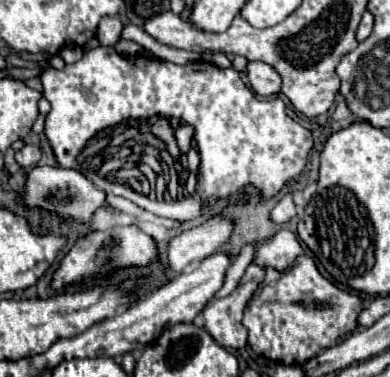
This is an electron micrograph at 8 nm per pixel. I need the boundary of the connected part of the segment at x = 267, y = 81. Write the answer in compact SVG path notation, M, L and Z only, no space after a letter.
M248 63L248 81L252 85L252 89L258 93L258 95L264 95L264 97L270 97L270 95L278 95L280 89L282 89L282 79L280 75L276 73L274 67L270 67L268 63Z

